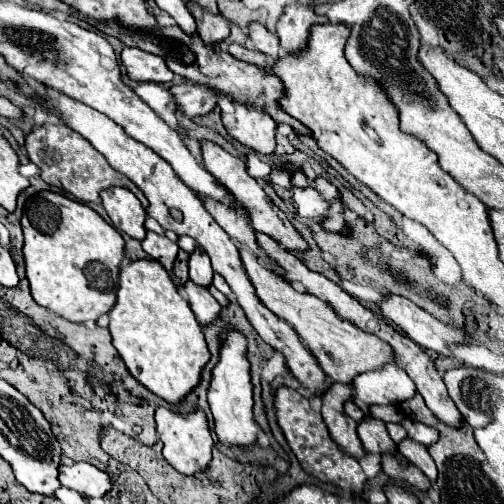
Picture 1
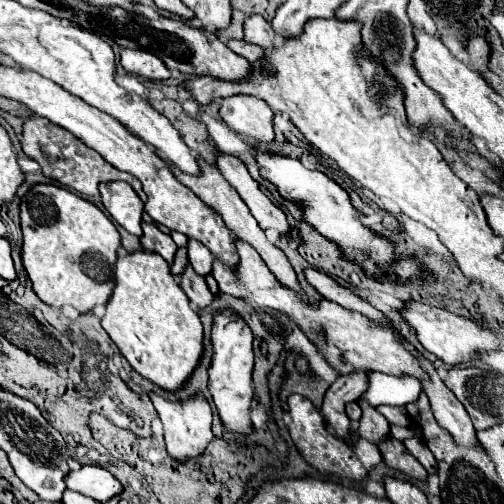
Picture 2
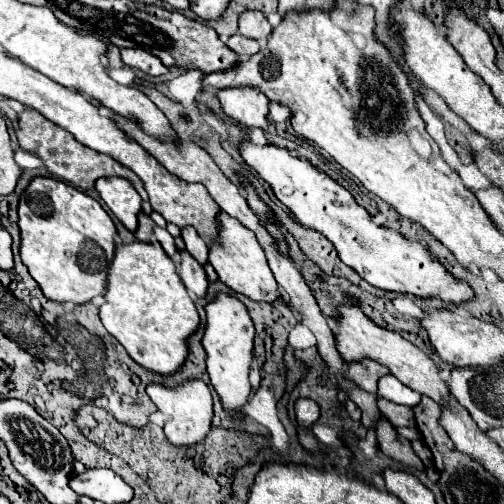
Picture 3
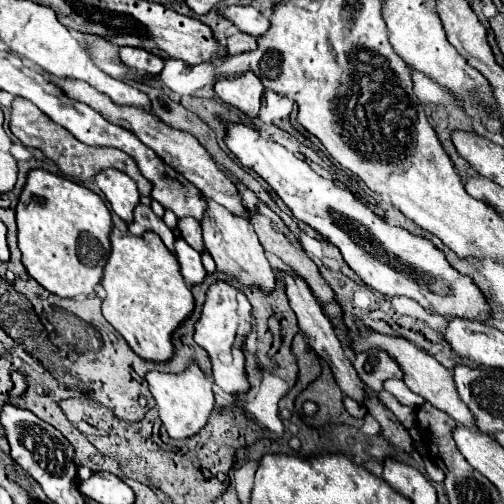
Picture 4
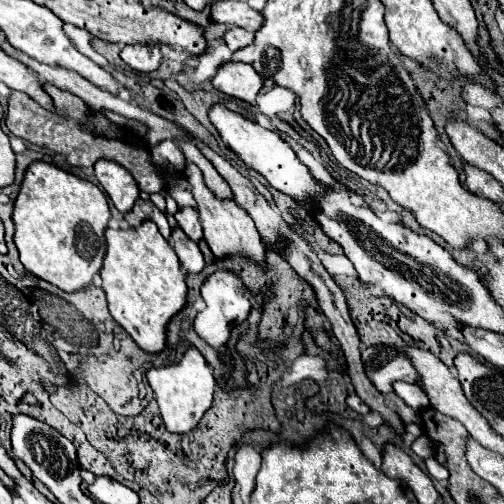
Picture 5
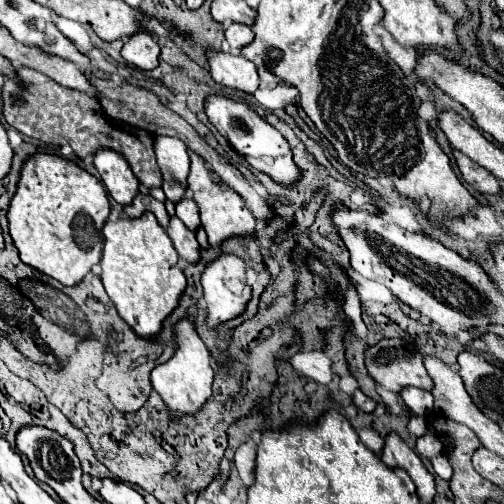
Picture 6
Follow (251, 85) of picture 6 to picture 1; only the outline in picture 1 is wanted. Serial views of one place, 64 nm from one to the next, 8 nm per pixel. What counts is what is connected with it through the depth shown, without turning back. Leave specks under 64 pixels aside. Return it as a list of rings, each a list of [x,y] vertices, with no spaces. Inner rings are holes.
[[[244,104],[234,106],[236,110],[232,114],[222,114],[222,122],[228,134],[242,146],[258,154],[264,156],[276,154],[276,142],[274,142],[276,122],[256,108],[248,108]]]

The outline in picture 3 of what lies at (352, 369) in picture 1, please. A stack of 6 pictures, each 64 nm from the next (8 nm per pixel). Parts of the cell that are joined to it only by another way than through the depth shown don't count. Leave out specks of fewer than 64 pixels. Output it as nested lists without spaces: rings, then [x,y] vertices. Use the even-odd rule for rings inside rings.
[[[220,212],[220,222],[222,222],[220,244],[210,246],[210,264],[214,266],[218,280],[222,284],[226,284],[230,288],[230,292],[242,294],[254,302],[270,302],[272,304],[276,300],[282,300],[280,288],[268,268],[266,256],[264,256],[262,248],[256,244],[256,238],[252,236],[252,232],[240,228],[240,224],[236,224],[236,220],[224,216],[224,212]],[[338,306],[334,322],[338,328],[338,332],[334,334],[336,350],[338,350],[340,358],[344,360],[344,364],[352,364],[352,362],[360,362],[364,358],[370,358],[370,360],[376,360],[378,364],[386,366],[390,372],[396,372],[396,376],[406,386],[421,395],[436,400],[436,402],[440,402],[448,394],[448,386],[438,376],[436,364],[422,350],[418,350],[414,344],[404,340],[398,332],[374,324],[358,306]]]

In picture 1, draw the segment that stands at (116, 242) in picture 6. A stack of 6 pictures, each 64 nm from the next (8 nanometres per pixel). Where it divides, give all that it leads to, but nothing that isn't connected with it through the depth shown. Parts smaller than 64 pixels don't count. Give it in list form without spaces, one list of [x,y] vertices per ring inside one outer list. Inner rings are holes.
[[[126,260],[120,270],[116,296],[116,306],[108,314],[110,334],[128,372],[164,402],[180,404],[200,384],[202,370],[210,360],[194,312],[156,260]]]

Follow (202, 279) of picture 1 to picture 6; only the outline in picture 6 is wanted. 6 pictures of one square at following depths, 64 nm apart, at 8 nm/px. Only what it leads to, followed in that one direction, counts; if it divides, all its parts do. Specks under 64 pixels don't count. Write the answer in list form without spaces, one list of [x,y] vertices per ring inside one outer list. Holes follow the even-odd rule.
[[[184,196],[178,204],[176,204],[176,216],[186,224],[188,230],[196,232],[200,228],[200,216],[198,216],[198,208],[196,202],[190,196]]]

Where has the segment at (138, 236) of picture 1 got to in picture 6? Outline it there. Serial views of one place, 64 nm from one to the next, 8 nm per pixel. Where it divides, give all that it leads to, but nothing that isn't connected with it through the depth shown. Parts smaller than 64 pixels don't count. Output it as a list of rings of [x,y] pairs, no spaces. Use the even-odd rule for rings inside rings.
[[[100,150],[94,156],[94,166],[102,178],[102,184],[106,186],[108,194],[120,204],[130,206],[134,196],[138,194],[138,180],[128,168],[128,162],[110,150]]]

